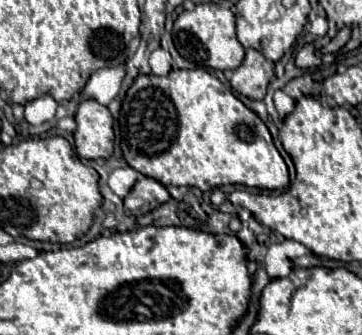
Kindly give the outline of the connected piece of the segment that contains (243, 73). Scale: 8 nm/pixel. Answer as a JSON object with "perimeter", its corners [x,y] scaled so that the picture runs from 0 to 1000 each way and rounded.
{"perimeter":[[[688,143],[677,155],[671,191],[638,227],[638,263],[666,287],[727,299],[749,227],[754,227],[754,185],[721,167],[721,155]]]}

